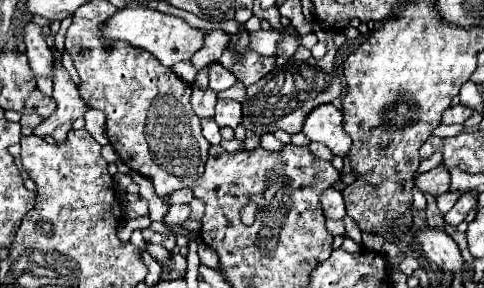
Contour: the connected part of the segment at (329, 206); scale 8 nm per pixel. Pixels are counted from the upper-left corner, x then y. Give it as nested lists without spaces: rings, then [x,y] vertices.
[[[329,188],[327,192],[323,192],[321,196],[321,206],[325,212],[325,218],[333,218],[333,220],[341,220],[345,216],[345,204],[343,204],[343,196],[339,190]]]

